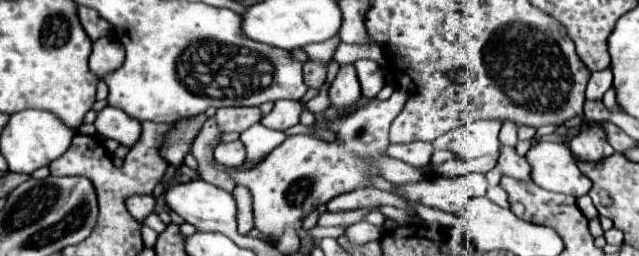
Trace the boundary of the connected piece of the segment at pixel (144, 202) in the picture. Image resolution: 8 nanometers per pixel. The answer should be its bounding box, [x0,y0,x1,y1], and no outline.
[127,195,155,221]

